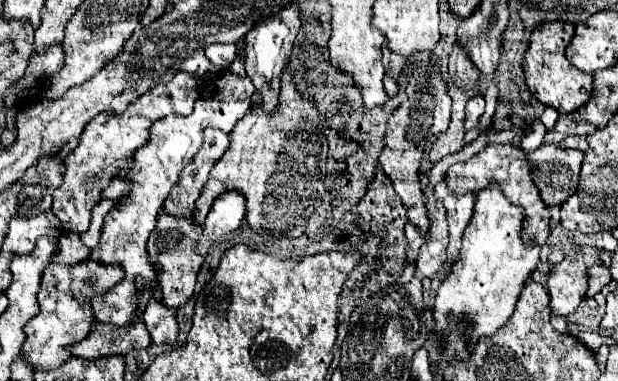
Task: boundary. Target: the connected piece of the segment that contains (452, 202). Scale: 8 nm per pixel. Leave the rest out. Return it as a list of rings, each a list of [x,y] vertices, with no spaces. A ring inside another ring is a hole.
[[[442,180],[436,184],[434,188],[438,200],[444,204],[446,208],[446,218],[448,218],[448,226],[450,226],[450,244],[448,244],[448,256],[456,262],[458,258],[458,250],[462,244],[462,234],[472,218],[474,212],[474,192],[472,194],[452,194],[452,190],[448,190],[448,182]]]

